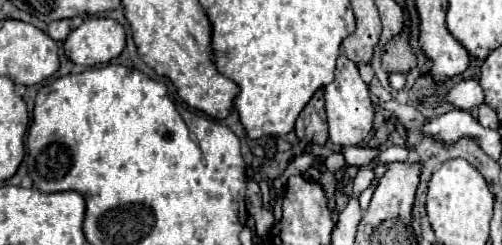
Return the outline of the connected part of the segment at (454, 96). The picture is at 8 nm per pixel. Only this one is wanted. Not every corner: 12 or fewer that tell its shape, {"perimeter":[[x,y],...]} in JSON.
{"perimeter":[[461,81],[445,95],[421,97],[425,107],[451,103],[471,111],[485,103],[477,81]]}

